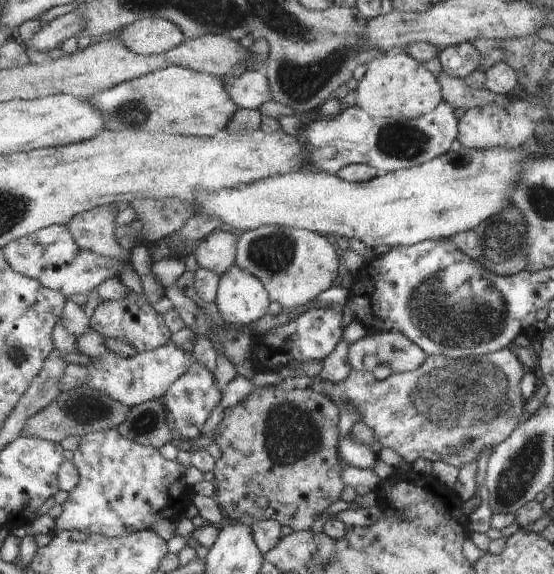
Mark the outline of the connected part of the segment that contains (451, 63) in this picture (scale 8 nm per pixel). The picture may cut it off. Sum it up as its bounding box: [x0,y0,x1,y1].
[438,43,478,79]

